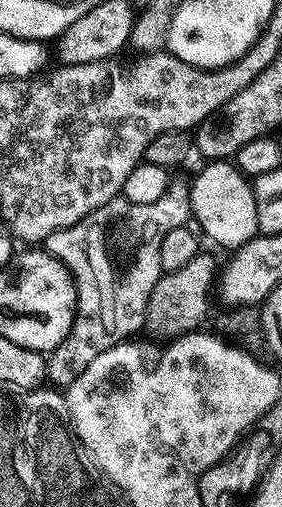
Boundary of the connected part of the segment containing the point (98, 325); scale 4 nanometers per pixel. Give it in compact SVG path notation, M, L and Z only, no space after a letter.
M170 189L158 201L148 205L133 204L123 197L100 205L76 225L60 229L44 240L45 250L70 270L78 294L74 324L64 341L46 359L46 379L55 388L69 387L100 353L118 343L127 342L146 325L148 299L156 281L163 275L160 244L172 229L191 218L190 201L185 190Z

